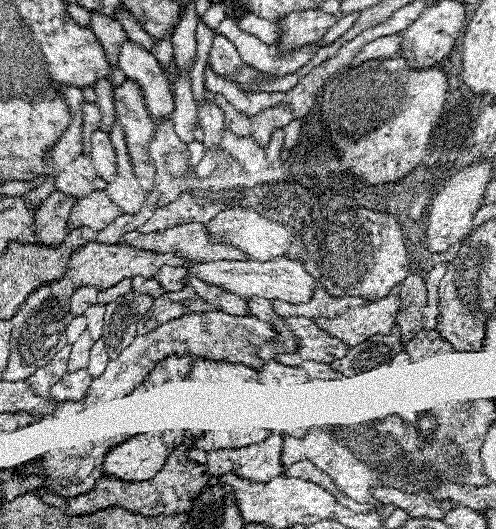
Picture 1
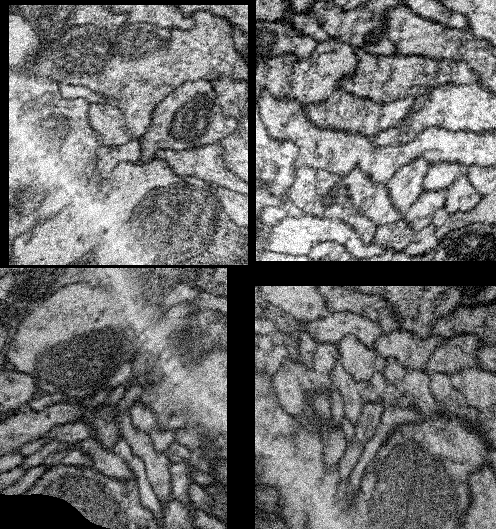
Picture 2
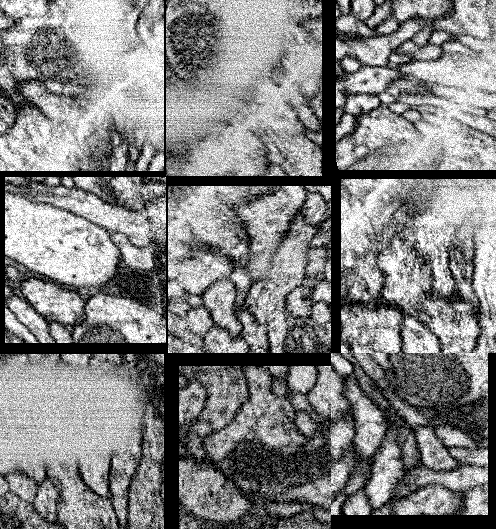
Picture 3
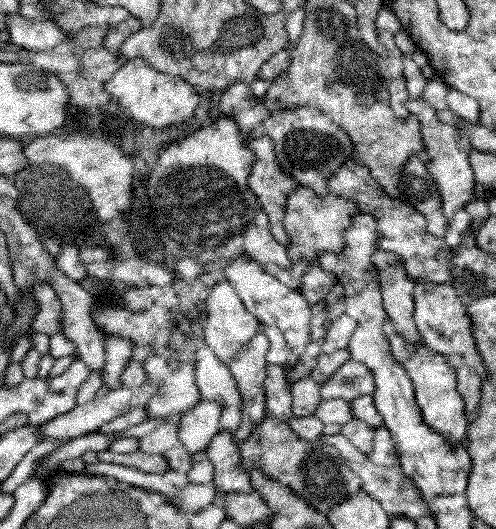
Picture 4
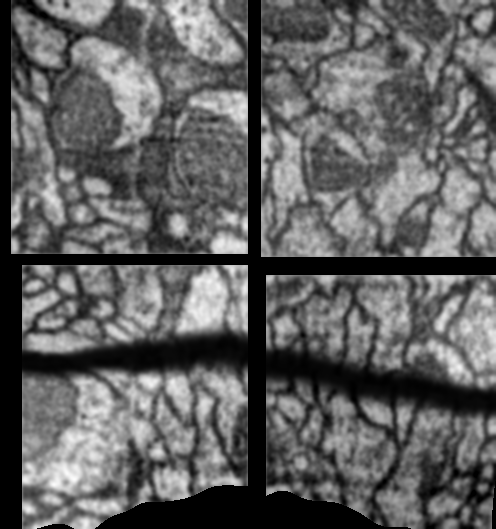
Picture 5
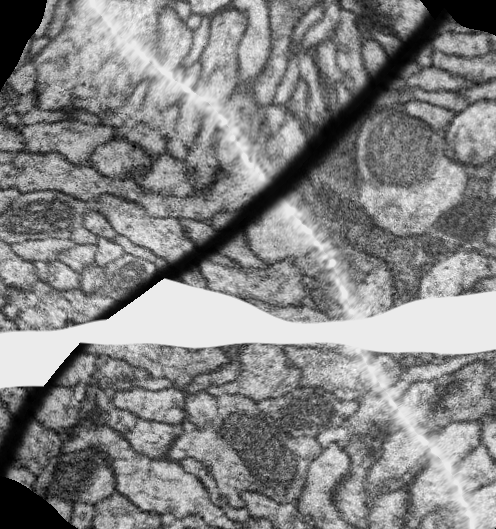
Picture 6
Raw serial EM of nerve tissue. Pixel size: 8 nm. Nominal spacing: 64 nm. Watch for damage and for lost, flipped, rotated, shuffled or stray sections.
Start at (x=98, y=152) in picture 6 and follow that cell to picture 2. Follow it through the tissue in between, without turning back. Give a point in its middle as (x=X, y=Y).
(x=456, y=352)

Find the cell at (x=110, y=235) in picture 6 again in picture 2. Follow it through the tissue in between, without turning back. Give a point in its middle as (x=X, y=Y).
(x=422, y=242)

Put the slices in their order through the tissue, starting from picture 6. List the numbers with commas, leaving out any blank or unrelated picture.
6, 1, 3, 5, 4, 2

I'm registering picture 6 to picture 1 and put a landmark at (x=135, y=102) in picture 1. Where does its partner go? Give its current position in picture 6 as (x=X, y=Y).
(x=229, y=38)

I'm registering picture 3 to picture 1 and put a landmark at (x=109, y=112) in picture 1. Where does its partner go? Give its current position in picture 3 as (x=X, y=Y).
(x=425, y=107)

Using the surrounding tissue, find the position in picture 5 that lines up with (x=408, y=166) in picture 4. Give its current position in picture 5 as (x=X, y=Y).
(x=415, y=206)

